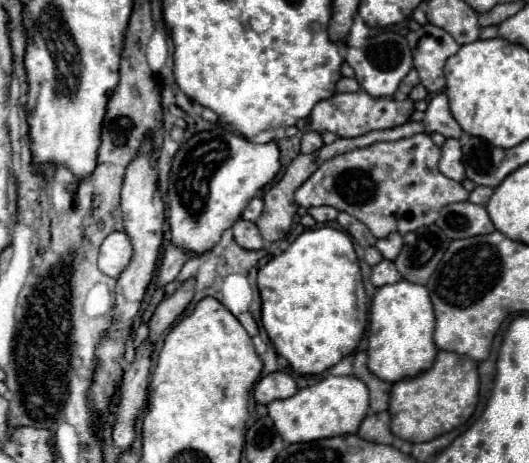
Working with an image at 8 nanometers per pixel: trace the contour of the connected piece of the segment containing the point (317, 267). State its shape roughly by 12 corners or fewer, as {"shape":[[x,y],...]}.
{"shape":[[302,232],[258,270],[262,326],[300,376],[362,340],[346,232]]}

